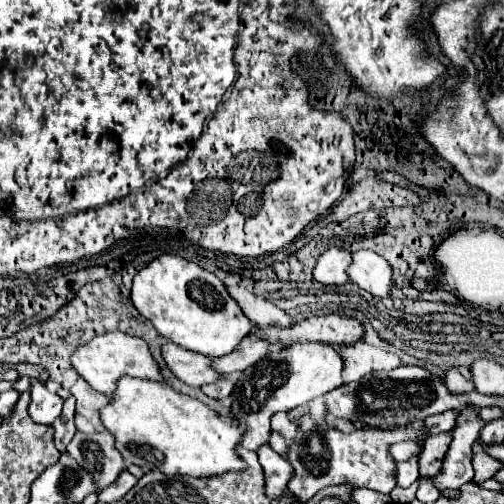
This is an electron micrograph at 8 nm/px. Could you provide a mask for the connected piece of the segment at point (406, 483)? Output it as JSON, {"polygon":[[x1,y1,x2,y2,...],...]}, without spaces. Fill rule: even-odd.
{"polygon":[[412,457,408,461,397,462,396,484,399,487,410,487,420,477,418,457]]}

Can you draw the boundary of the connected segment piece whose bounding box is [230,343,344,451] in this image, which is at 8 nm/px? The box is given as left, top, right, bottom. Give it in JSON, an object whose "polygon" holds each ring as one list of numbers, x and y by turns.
{"polygon":[[294,343,282,351,266,355,256,365,242,371,230,395,230,415,244,423,246,431,242,435,240,447,256,451,258,445,268,443,270,437,270,417,278,411,290,411,300,407,316,397,326,395,328,391,340,387,344,361,342,355,332,345,322,343]]}

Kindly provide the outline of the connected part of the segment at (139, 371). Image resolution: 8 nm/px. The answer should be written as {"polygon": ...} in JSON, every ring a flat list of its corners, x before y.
{"polygon":[[112,331,112,333,104,333,104,335,96,335,94,339,90,339,88,343,80,345,80,349,76,349,70,357,72,367,78,371,78,375,98,393,104,395,112,395,116,389,116,381,122,375,130,375,130,377,140,377,140,379,152,379,152,381,162,381,162,373,156,365,156,361,150,355,150,349,146,345,144,339,134,337,134,335,126,335,120,331]]}

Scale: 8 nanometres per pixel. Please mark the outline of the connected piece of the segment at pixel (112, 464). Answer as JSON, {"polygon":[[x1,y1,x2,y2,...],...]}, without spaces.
{"polygon":[[76,431,66,449,96,479,98,489,104,489,114,483,124,467,124,459,116,451,114,437,108,431]]}

